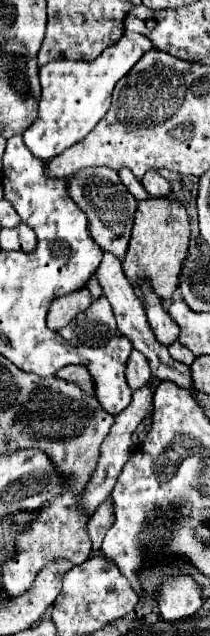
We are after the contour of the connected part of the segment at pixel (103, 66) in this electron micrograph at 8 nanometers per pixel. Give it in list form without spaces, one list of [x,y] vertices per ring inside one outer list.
[[[126,31],[122,35],[122,39],[118,43],[114,43],[112,47],[108,47],[96,61],[88,63],[88,61],[52,61],[46,63],[44,67],[40,67],[40,85],[42,85],[42,99],[40,99],[40,107],[38,107],[38,121],[24,133],[24,143],[30,151],[34,151],[36,157],[42,157],[44,161],[50,161],[54,157],[58,157],[62,151],[66,151],[68,147],[72,147],[74,143],[78,143],[80,139],[84,139],[92,127],[106,115],[108,107],[110,107],[110,99],[112,99],[112,89],[114,85],[142,59],[144,53],[148,53],[150,49],[154,49],[152,41],[142,35],[142,33],[130,33]]]

